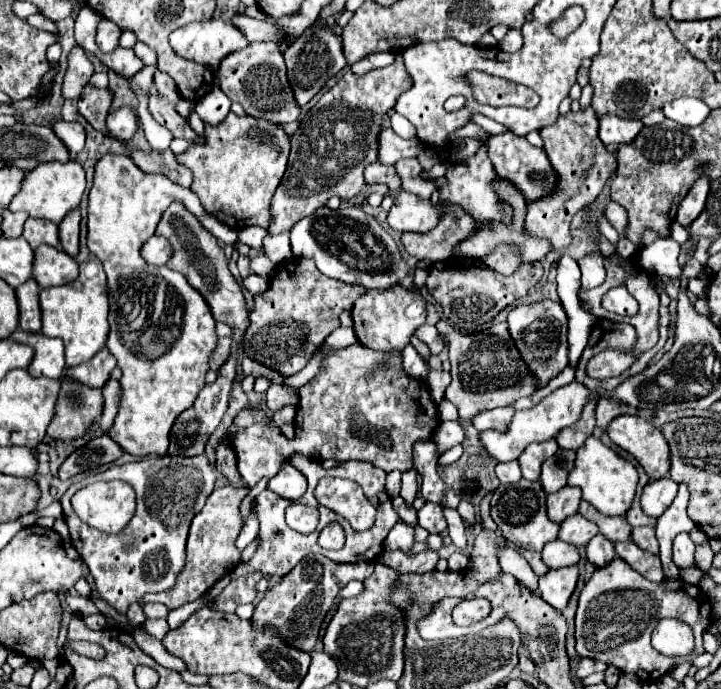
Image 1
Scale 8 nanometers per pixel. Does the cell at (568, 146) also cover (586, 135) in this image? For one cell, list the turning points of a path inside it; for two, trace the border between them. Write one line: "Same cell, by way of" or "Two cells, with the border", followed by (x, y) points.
Same cell, by way of (578, 146)

